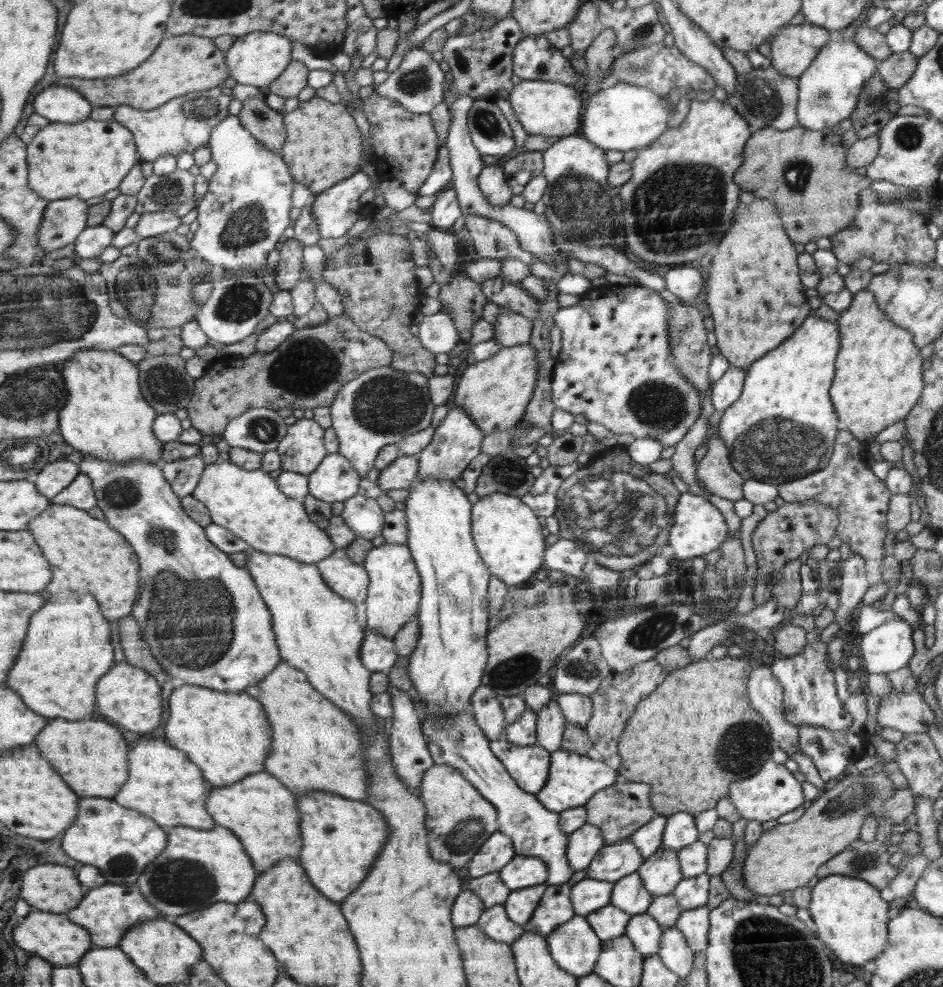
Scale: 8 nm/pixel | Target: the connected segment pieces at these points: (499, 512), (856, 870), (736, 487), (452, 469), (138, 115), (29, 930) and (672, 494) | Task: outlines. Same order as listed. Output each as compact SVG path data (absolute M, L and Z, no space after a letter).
M495 493L480 497L476 512L471 512L471 528L476 528L476 544L480 544L480 556L488 560L492 575L498 577L511 589L528 580L544 562L542 554L547 550L544 531L538 514L517 496Z
M881 818L877 822L877 832L875 840L872 842L864 842L861 839L852 842L851 846L848 846L847 850L840 852L830 862L825 863L818 871L818 878L826 879L830 875L846 875L850 877L859 877L860 880L868 881L870 884L875 885L876 888L884 890L888 888L888 884L892 882L892 878L898 874L898 868L901 864L901 856L899 861L893 862L897 866L890 864L890 858L893 854L888 852L890 848L890 836L892 834L892 826L894 826L894 820L892 818Z
M715 412L706 420L707 427L716 425L716 432L708 440L708 453L697 462L696 476L697 480L704 482L708 492L734 503L744 499L742 486L745 480L731 468L728 448L718 434L721 415Z
M451 407L442 423L435 428L430 444L418 455L419 470L418 478L428 480L450 480L454 482L471 462L476 460L482 452L483 440L486 438L478 425L472 420L470 413L462 407Z
M223 84L219 87L196 91L186 96L179 96L174 100L164 104L163 107L156 110L144 110L133 106L122 106L116 112L116 120L120 120L122 124L128 124L128 128L132 128L135 133L136 142L142 156L142 161L156 162L162 156L176 155L180 156L185 152L196 152L202 146L209 146L213 132L228 118L230 115L230 106L236 100L235 89L227 88Z
M32 909L26 919L16 927L14 938L16 938L18 946L22 946L24 950L40 955L57 966L78 966L88 951L95 948L95 942L90 936L91 933L82 926L68 920L68 916L64 916L64 914L50 914L50 912L40 909Z
M620 445L606 447L604 452L600 456L594 457L593 460L586 466L582 466L577 472L571 474L566 480L561 480L560 488L556 490L558 496L558 502L560 507L558 508L558 519L561 522L559 528L560 538L566 538L577 542L582 548L584 548L591 556L591 559L596 560L600 565L608 567L610 569L616 569L620 572L628 572L629 568L640 568L641 564L646 564L648 560L652 560L655 556L660 556L660 552L664 552L664 546L668 544L668 539L671 538L672 525L675 523L675 514L673 507L676 506L680 491L676 489L676 478L671 478L668 474L661 475L660 473L651 472L648 465L637 464L632 461L626 448Z

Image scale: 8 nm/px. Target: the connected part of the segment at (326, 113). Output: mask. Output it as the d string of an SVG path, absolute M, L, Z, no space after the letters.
M314 97L302 101L296 110L285 113L283 122L287 132L281 156L288 160L296 183L307 186L314 195L322 193L342 180L350 179L360 170L360 132L348 110L340 103Z

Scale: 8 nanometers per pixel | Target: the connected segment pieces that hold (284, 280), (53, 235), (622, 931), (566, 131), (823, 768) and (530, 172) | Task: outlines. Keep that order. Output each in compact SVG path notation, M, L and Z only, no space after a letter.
M293 238L280 242L280 248L276 248L278 261L275 284L279 290L289 291L301 280L300 274L305 264L302 258L304 247L302 242Z
M78 197L51 201L40 227L40 246L54 252L76 243L89 227L90 209L88 202Z
M608 904L600 911L587 916L591 927L595 929L601 942L619 939L627 933L628 923L631 922L631 913L624 912L615 905Z
M517 80L508 96L512 111L516 115L517 122L523 127L527 135L537 134L542 136L567 137L577 134L576 130L582 128L584 104L582 94L576 92L572 85L562 81L543 80Z
M833 667L834 676L836 676L836 686L838 686L838 698L844 703L846 711L852 715L852 726L844 732L840 730L816 729L813 726L804 726L799 728L800 750L804 752L804 756L812 758L812 764L816 766L816 770L820 773L822 780L826 783L831 779L838 777L846 770L847 766L856 763L858 758L868 754L868 743L870 736L864 728L866 720L868 720L868 706L866 705L866 694L859 688L855 694L850 693L847 687L847 679L851 672L844 668Z
M544 151L516 154L502 167L506 184L512 189L512 194L520 195L532 179L544 172Z

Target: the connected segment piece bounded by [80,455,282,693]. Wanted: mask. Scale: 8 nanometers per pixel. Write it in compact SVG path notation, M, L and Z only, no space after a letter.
M84 455L80 464L83 472L95 481L99 507L107 520L127 536L140 554L144 592L140 591L140 604L136 604L133 615L143 625L145 639L157 660L170 672L170 677L177 683L235 693L247 692L248 686L262 682L262 678L271 674L282 660L274 631L274 617L263 601L250 569L236 564L228 551L212 542L207 527L186 512L179 493L164 474L164 465L147 461L116 465L89 455Z

